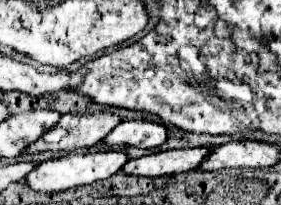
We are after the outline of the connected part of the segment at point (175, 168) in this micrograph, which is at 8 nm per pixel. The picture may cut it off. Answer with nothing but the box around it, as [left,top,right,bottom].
[122,148,210,176]

